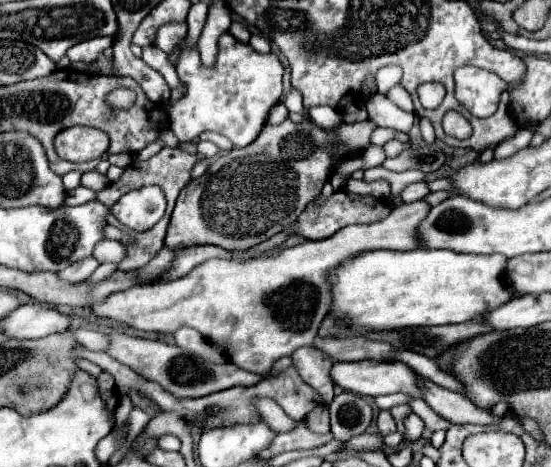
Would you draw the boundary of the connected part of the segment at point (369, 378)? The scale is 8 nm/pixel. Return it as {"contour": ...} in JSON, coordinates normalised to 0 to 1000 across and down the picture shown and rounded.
{"contour":[[[664,769],[664,773],[642,773],[642,777],[606,777],[603,786],[603,816],[617,824],[628,837],[639,837],[646,846],[668,846],[668,850],[686,850],[686,846],[704,846],[704,842],[740,842],[748,850],[766,854],[766,833],[759,824],[755,794],[730,773],[682,773],[682,769]]]}

